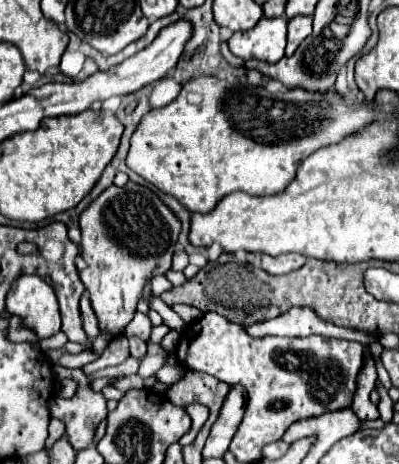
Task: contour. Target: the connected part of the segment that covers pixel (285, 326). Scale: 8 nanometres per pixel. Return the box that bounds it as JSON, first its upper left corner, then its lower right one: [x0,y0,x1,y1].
[247,307,377,345]

